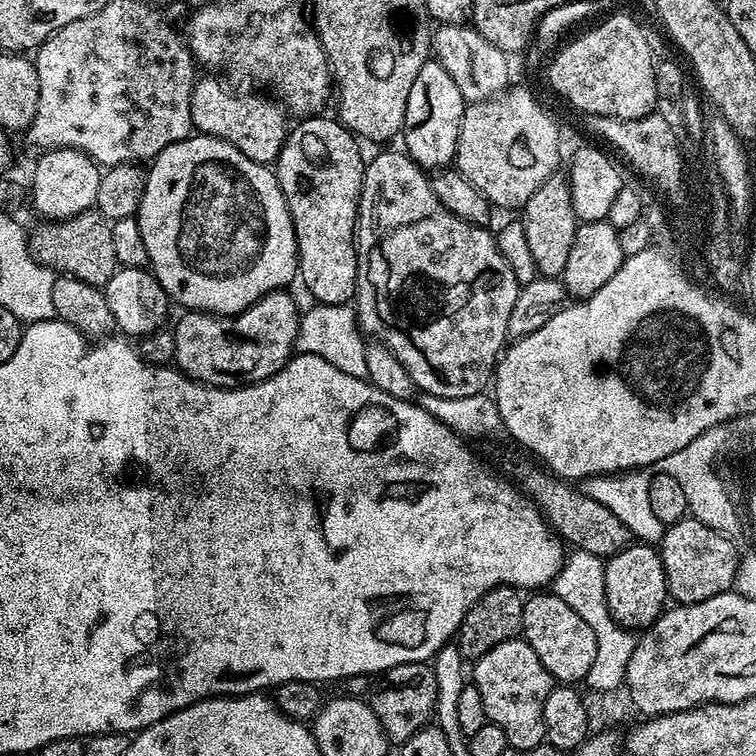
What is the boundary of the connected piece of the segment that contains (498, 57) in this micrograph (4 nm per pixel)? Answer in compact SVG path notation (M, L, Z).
M437 25L430 36L430 50L458 86L465 103L490 100L501 95L509 87L510 68L507 53L498 50L470 26Z

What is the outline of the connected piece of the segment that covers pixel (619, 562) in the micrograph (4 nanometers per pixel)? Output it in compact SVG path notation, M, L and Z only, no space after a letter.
M633 542L617 554L617 556L607 557L604 566L604 585L606 586L606 602L610 614L617 622L629 630L647 630L665 611L666 603L669 599L668 583L664 573L664 563L660 561L660 553L651 543Z

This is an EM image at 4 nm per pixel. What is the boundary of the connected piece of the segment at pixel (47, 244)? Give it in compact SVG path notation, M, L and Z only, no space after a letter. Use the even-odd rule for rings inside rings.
M94 210L80 212L65 220L44 222L28 236L32 258L52 271L78 278L87 285L104 287L117 270L111 225Z

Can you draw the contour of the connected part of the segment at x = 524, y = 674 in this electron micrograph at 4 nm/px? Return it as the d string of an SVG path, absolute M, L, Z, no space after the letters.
M523 638L502 642L502 646L494 646L494 650L482 654L473 668L476 669L470 672L470 676L478 694L482 694L482 706L486 706L488 715L487 723L502 726L508 747L526 754L534 746L545 743L544 707L554 681L546 666L538 662L538 654L530 650L528 643Z

